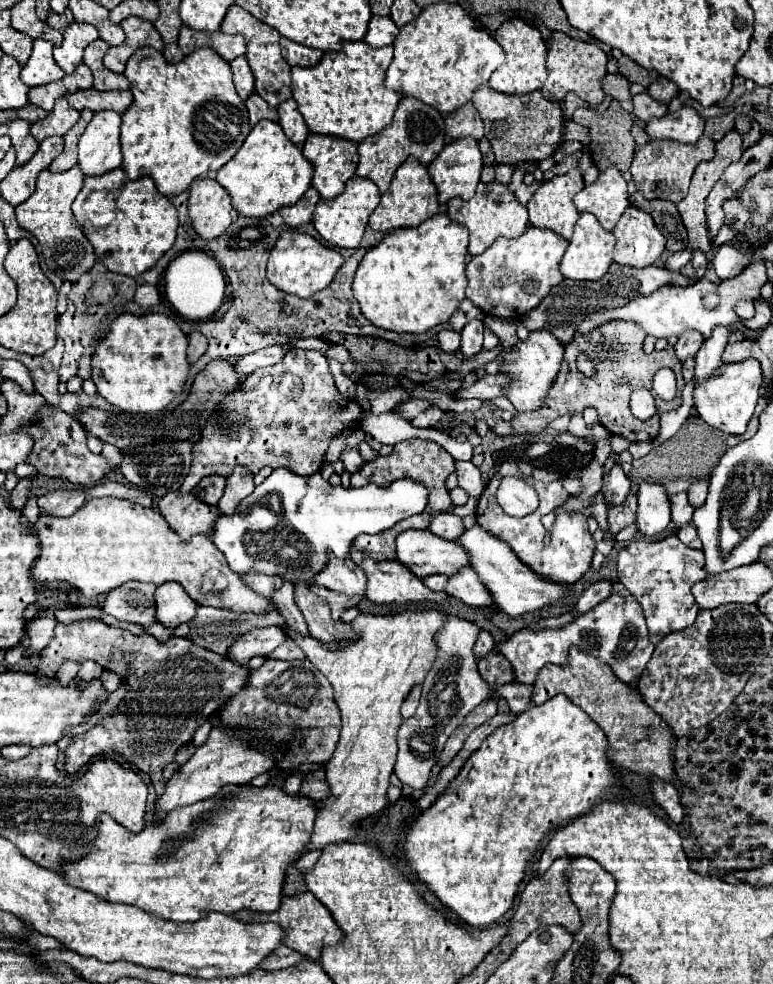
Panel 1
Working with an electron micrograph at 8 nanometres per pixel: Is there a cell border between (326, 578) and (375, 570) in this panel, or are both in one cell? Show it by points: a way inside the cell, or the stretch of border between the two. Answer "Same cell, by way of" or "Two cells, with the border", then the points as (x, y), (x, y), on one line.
Two cells, with the border (348, 558), (351, 559), (351, 561), (354, 561), (357, 565), (359, 565), (359, 567), (363, 569), (363, 571), (366, 573), (366, 598)

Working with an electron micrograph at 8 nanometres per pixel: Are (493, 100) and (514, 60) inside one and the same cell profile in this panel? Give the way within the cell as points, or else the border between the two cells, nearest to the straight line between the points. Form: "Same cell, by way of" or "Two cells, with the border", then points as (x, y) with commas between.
Two cells, with the border (489, 84), (493, 89), (495, 89), (495, 91), (500, 91), (501, 93), (507, 95), (526, 95), (536, 90), (542, 90)

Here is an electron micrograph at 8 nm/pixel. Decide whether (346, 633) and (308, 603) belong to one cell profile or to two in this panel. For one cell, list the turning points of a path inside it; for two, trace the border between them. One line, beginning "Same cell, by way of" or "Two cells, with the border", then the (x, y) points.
Same cell, by way of (344, 633)

